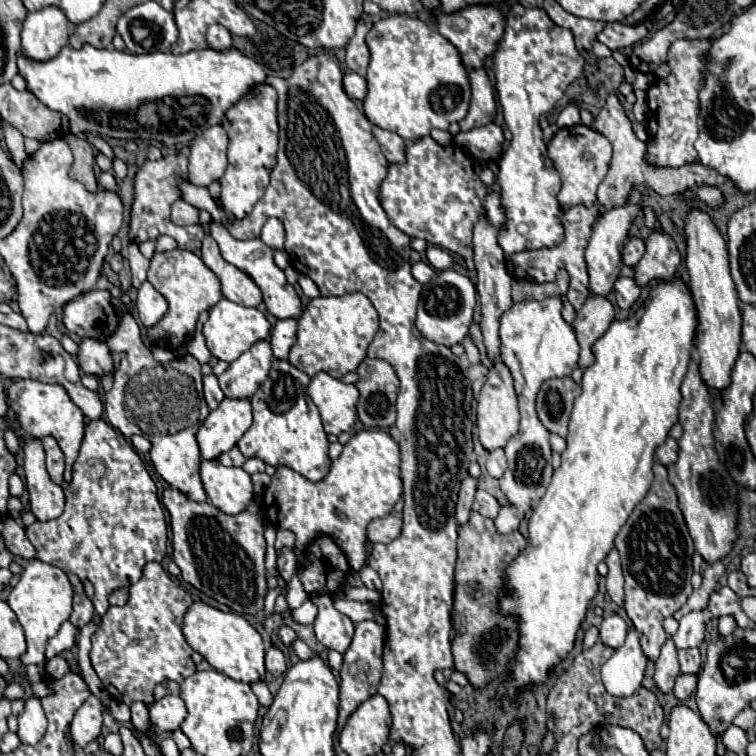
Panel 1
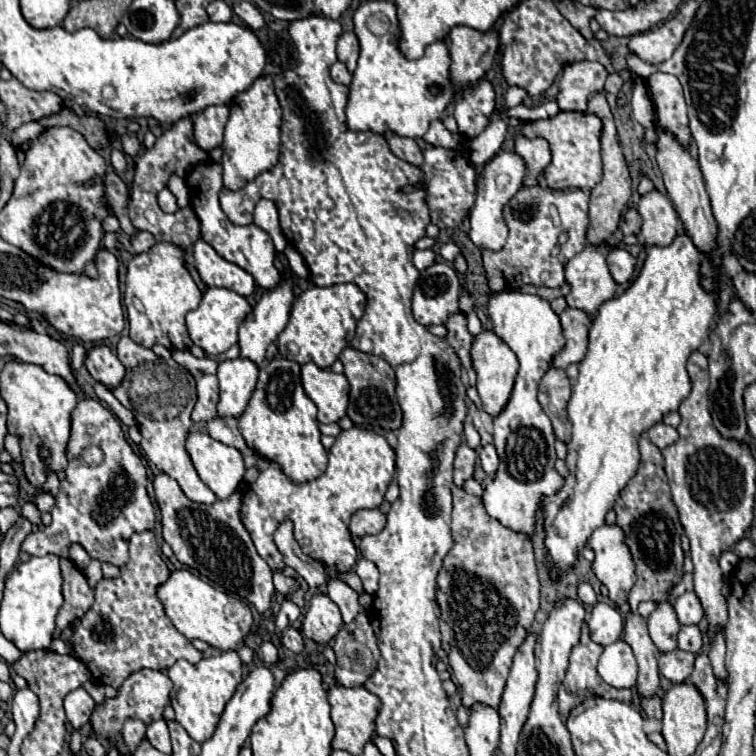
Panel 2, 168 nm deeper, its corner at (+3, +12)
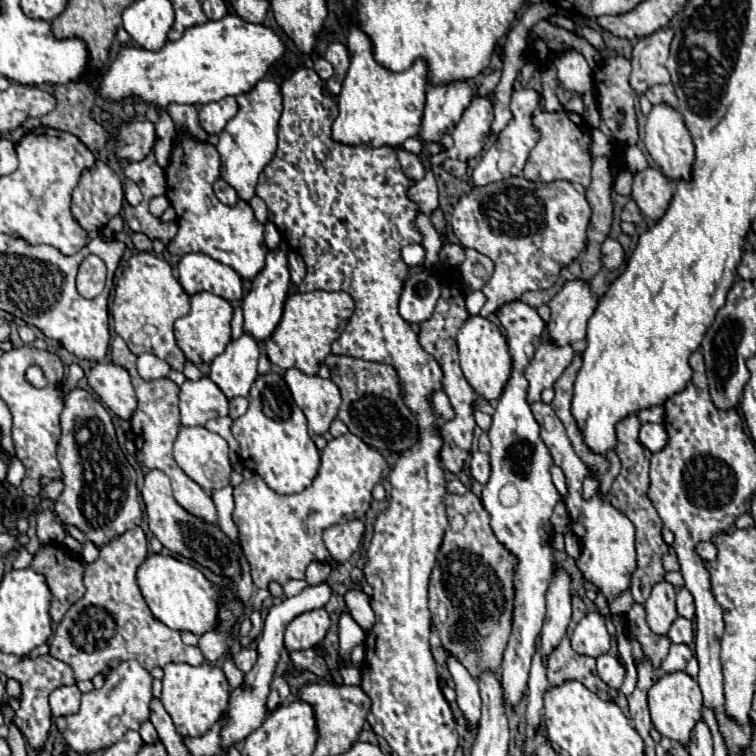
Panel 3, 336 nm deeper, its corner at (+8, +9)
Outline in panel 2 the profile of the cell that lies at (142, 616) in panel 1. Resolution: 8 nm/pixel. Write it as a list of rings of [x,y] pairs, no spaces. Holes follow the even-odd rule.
[[[153,532],[133,534],[129,542],[129,562],[115,580],[101,580],[95,588],[95,604],[73,628],[73,652],[91,670],[93,680],[121,688],[121,684],[141,668],[165,670],[179,658],[191,664],[201,660],[199,650],[173,626],[157,596],[157,588],[169,580],[169,568],[159,554]]]

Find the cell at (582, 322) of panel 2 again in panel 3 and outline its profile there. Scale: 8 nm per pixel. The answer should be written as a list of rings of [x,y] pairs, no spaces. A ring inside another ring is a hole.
[[[544,341],[536,349],[530,365],[524,369],[524,377],[528,381],[526,401],[528,403],[540,401],[542,389],[548,389],[548,387],[554,385],[554,381],[570,365],[572,357],[574,357],[574,351],[572,351],[570,345],[560,347],[560,345],[552,345],[552,343]]]

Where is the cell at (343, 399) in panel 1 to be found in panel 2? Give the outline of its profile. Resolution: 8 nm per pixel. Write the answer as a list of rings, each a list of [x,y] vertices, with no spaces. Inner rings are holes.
[[[309,362],[301,366],[301,380],[305,394],[317,404],[317,420],[323,424],[337,422],[347,414],[349,382],[343,374],[323,370]]]

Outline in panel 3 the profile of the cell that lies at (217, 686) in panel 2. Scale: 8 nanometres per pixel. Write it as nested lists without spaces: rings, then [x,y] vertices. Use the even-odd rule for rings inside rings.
[[[170,663],[164,667],[162,679],[162,703],[168,715],[174,721],[176,731],[182,737],[198,737],[204,735],[226,711],[230,697],[230,685],[218,665],[202,663],[192,667],[188,663]]]

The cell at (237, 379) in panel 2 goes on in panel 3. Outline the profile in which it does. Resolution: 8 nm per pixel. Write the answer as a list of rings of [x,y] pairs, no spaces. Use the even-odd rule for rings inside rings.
[[[242,333],[238,339],[232,339],[228,343],[226,351],[212,361],[212,365],[210,365],[212,367],[210,379],[224,391],[224,395],[228,399],[232,399],[236,395],[246,397],[248,391],[250,391],[250,387],[252,387],[252,383],[254,383],[254,379],[258,377],[258,371],[256,371],[256,367],[258,367],[258,355],[260,355],[258,341],[250,333]]]

